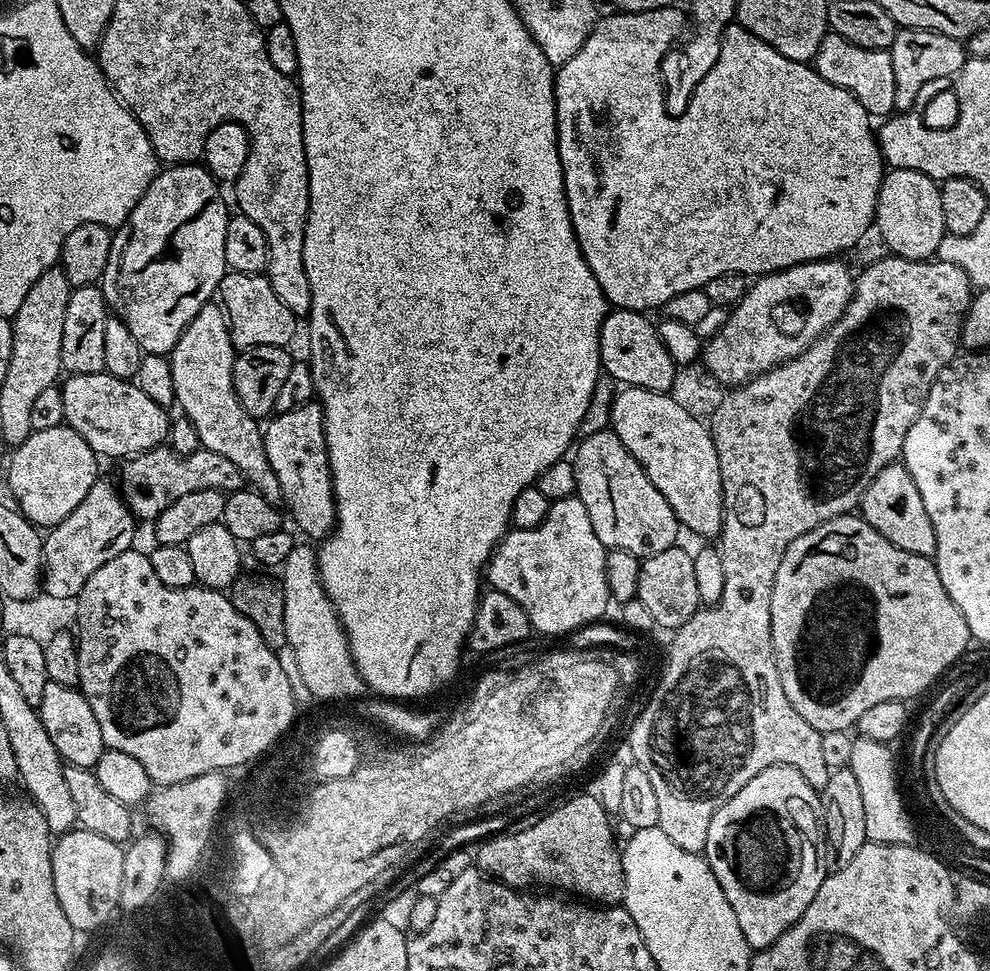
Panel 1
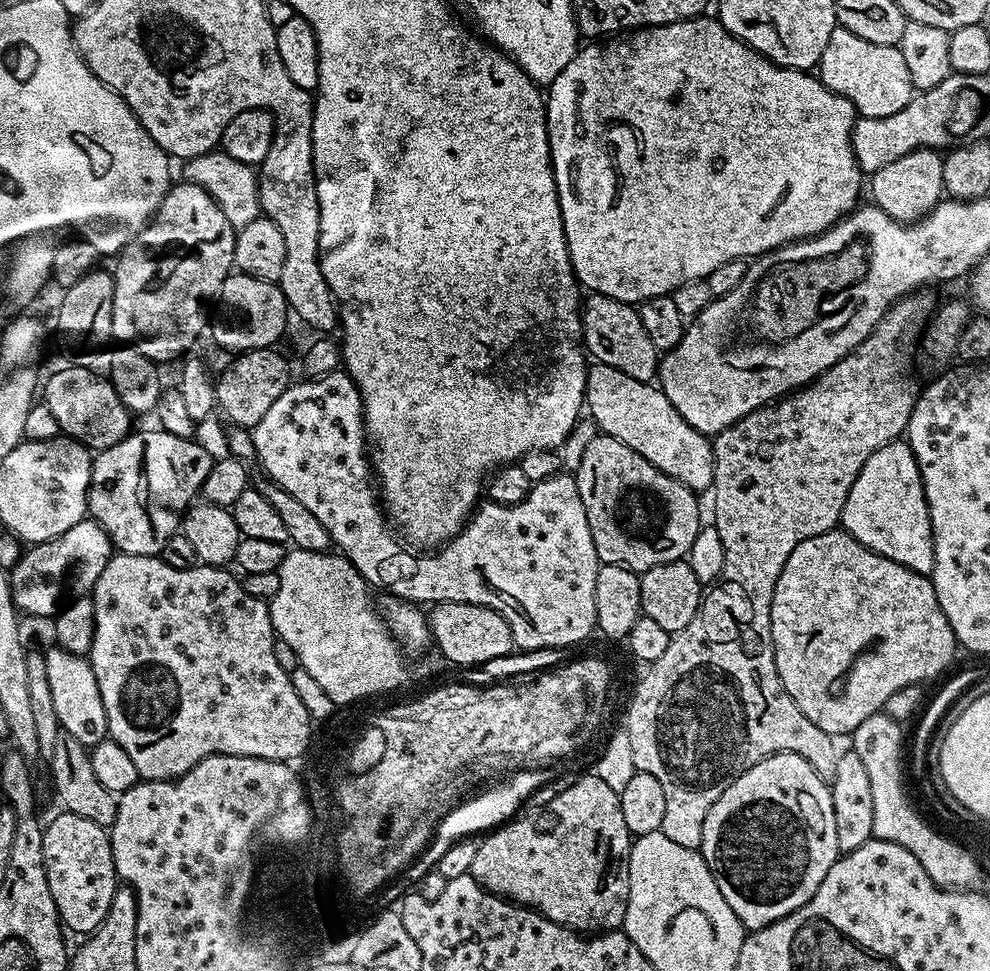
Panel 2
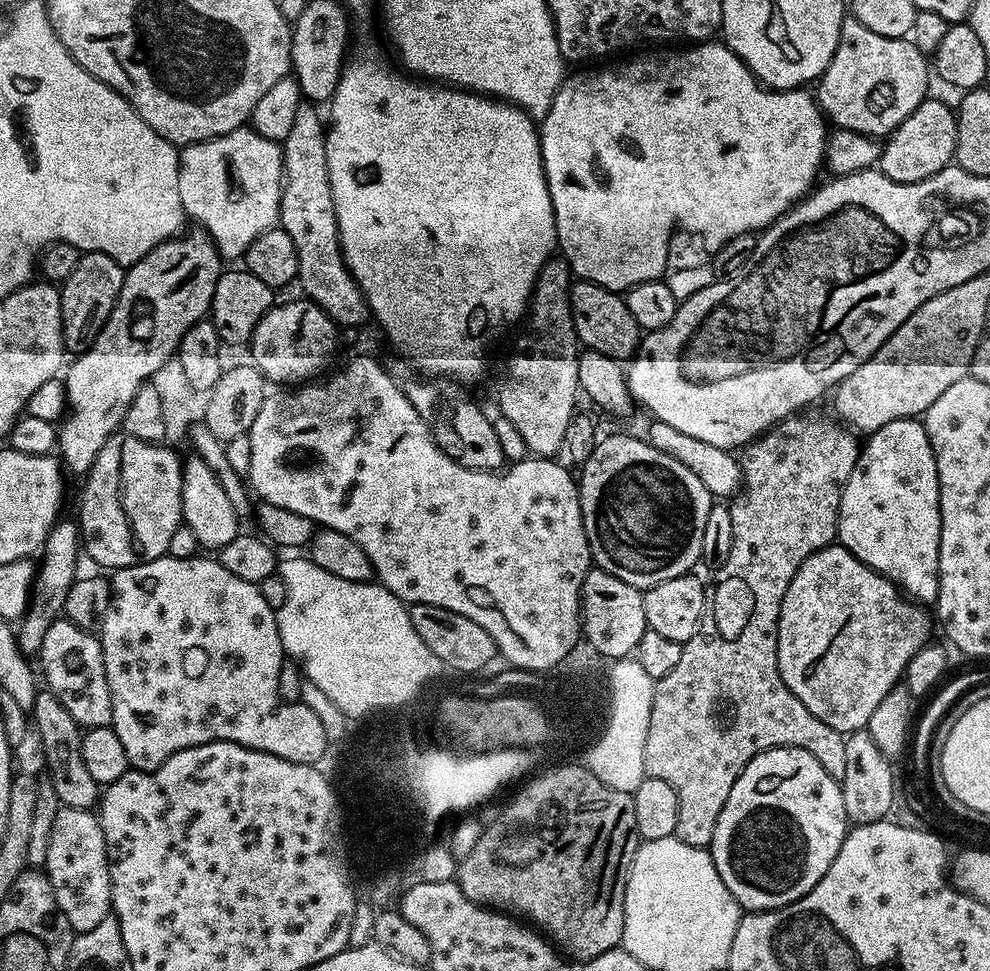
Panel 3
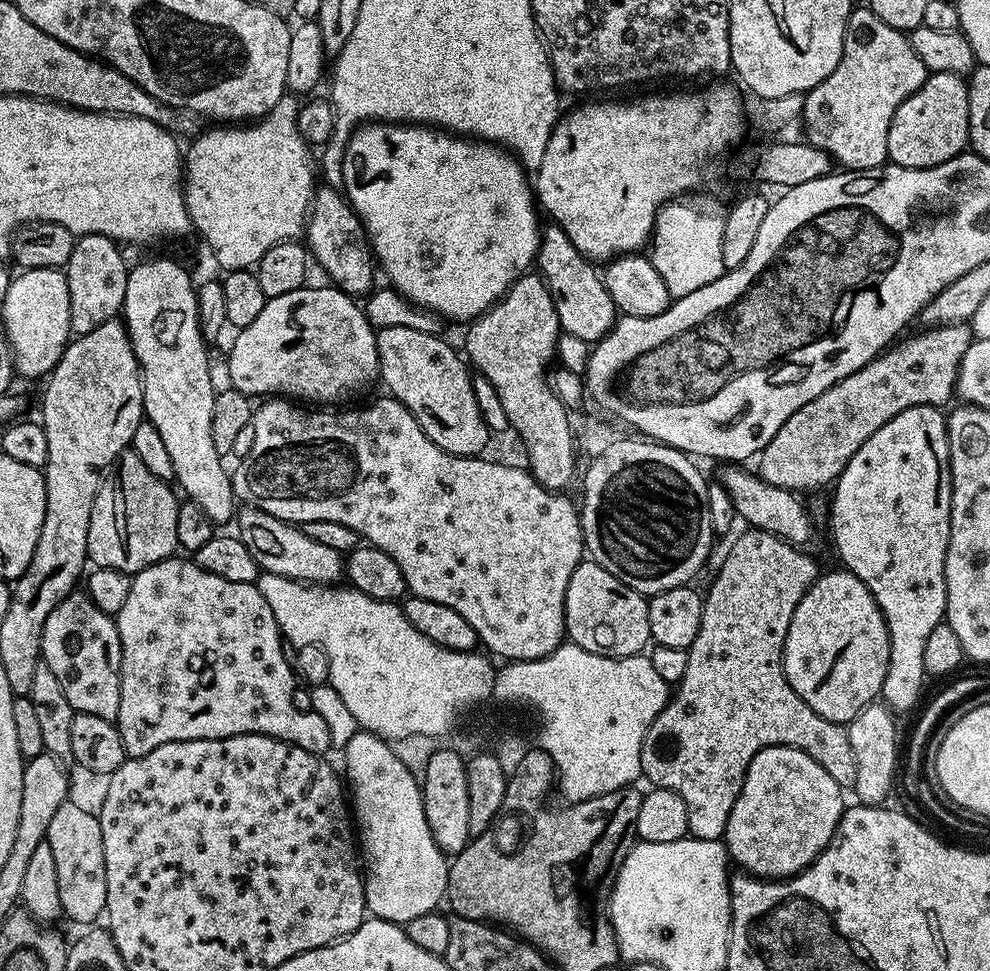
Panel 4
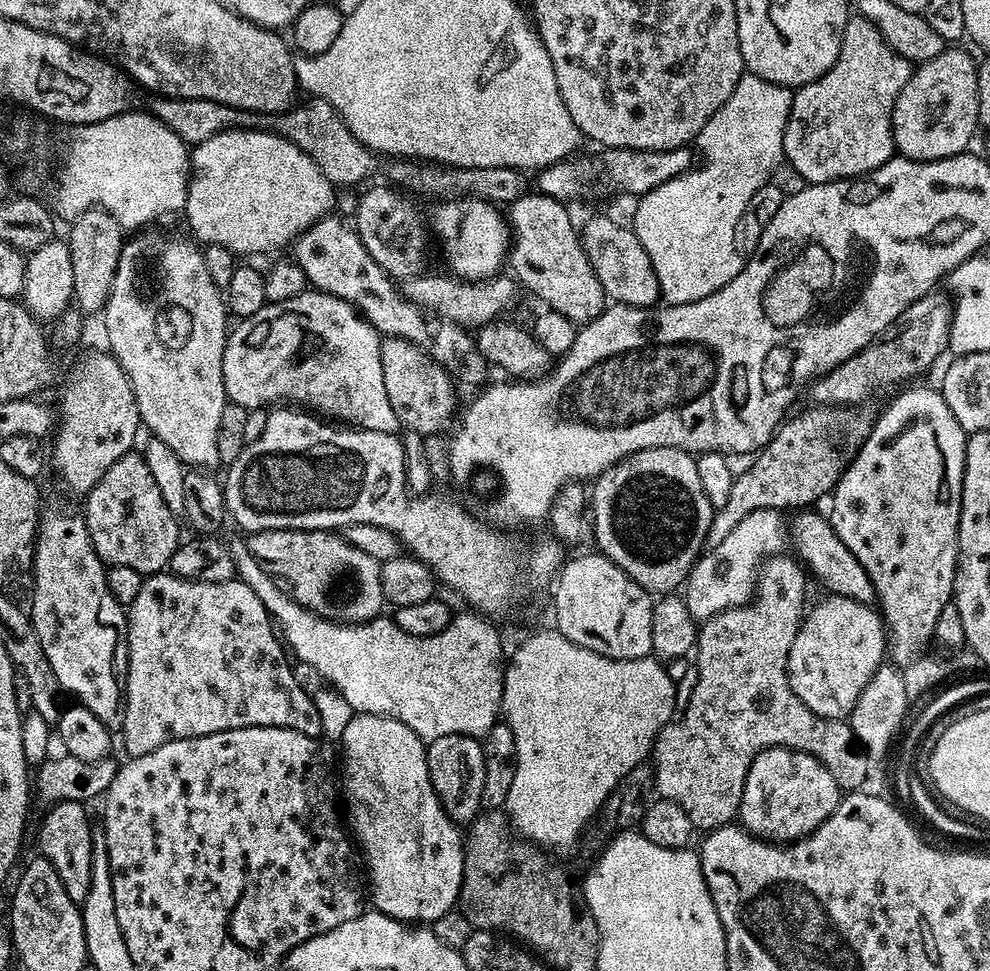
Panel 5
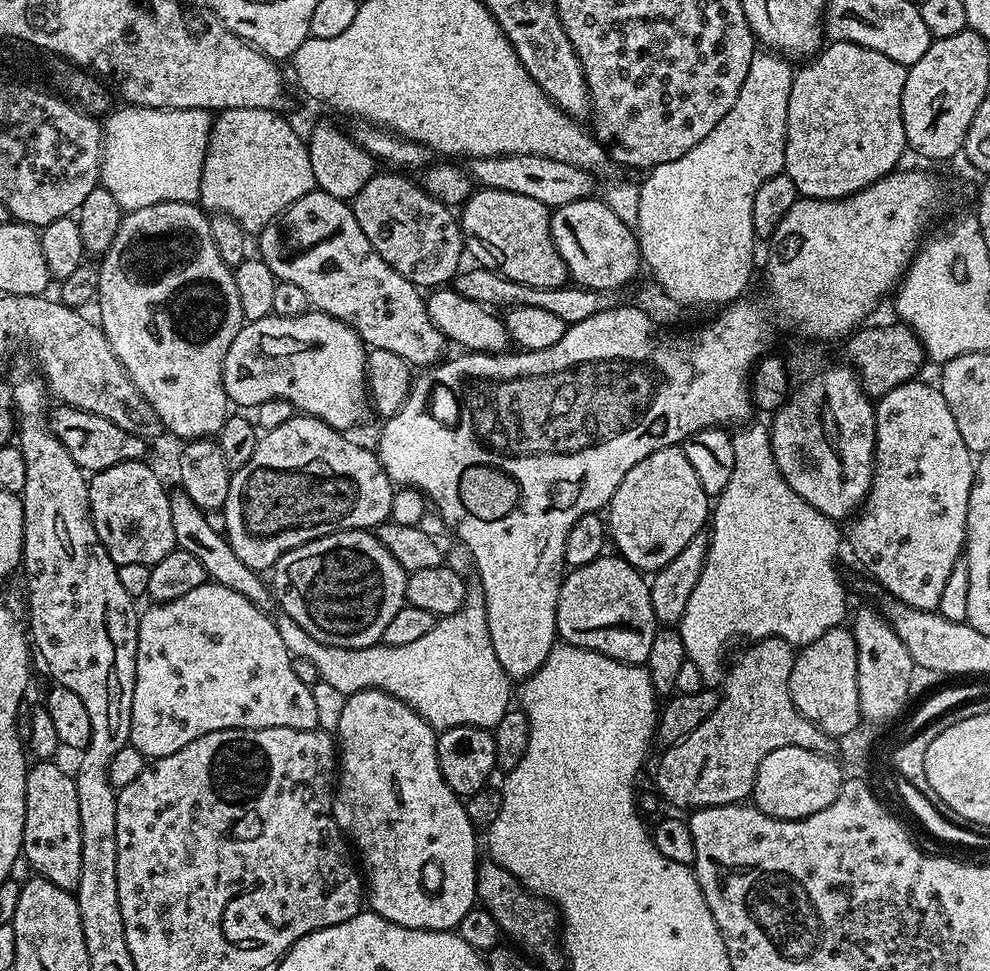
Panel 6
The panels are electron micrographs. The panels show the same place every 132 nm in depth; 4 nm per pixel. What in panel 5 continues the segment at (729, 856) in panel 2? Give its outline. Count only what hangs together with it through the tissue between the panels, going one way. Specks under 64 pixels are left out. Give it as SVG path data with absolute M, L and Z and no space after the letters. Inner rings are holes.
M767 748L754 758L746 774L746 786L740 799L738 820L742 827L769 842L791 842L808 836L834 810L842 799L836 780L810 754L792 748Z

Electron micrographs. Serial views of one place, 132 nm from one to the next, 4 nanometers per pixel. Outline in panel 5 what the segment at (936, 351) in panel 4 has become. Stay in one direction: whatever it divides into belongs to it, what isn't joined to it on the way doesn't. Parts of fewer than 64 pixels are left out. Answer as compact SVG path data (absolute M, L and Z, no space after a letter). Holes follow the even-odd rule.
M808 406L805 412L794 416L781 423L770 443L755 453L753 460L756 461L736 476L726 506L713 511L710 530L704 539L709 549L722 543L730 535L730 530L734 530L746 514L754 514L754 510L804 510L815 505L812 504L815 500L823 496L825 499L840 481L846 467L844 436L848 439L849 449L855 450L870 434L873 422L871 415L867 416L864 410L852 406Z

